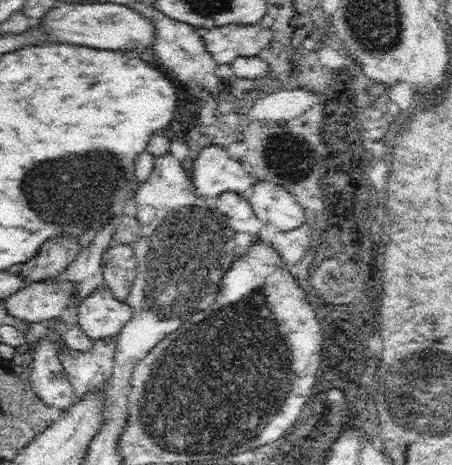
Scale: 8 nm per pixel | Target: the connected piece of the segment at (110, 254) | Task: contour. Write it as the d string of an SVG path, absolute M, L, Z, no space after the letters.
M112 243L102 255L103 278L116 299L127 301L137 273L137 261L130 243Z

